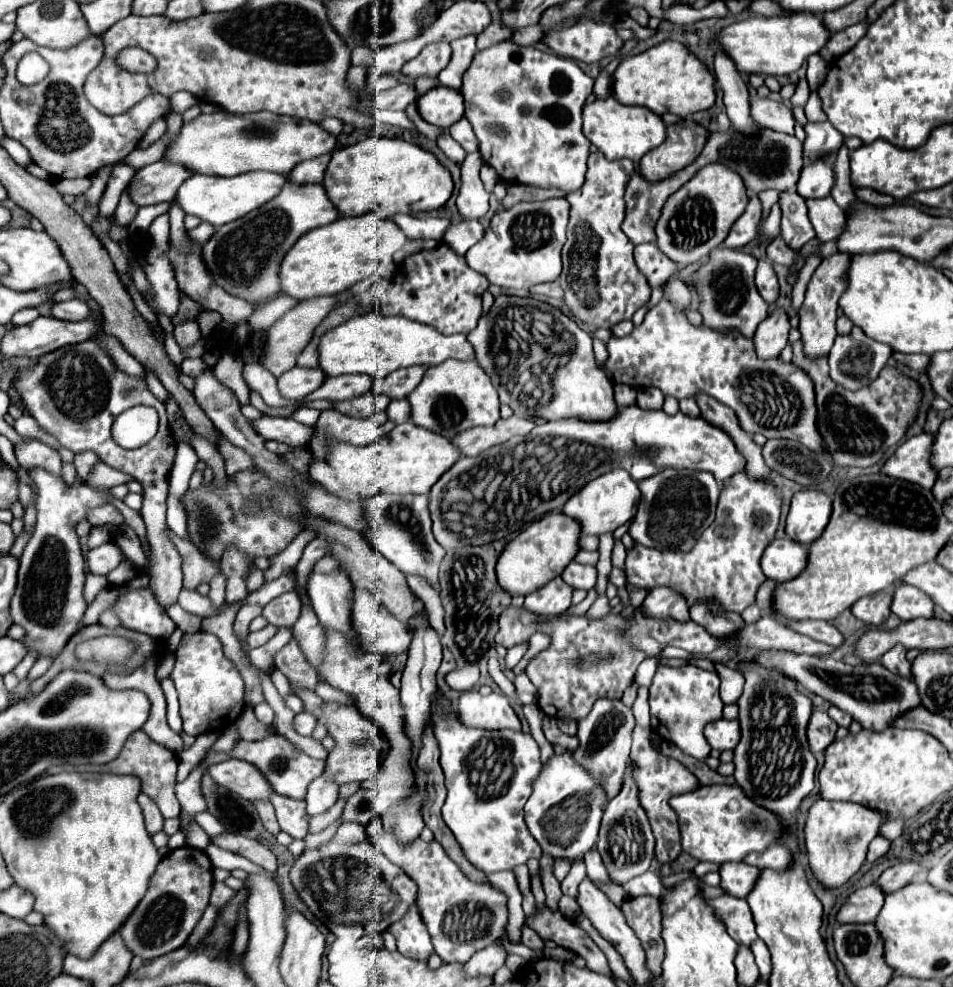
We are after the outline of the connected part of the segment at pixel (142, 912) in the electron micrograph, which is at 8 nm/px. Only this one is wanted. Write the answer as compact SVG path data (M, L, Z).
M180 847L162 857L148 883L146 895L120 927L120 935L132 955L142 957L144 961L152 961L156 957L172 953L174 949L180 949L200 921L204 909L208 907L210 889L212 863L206 851Z

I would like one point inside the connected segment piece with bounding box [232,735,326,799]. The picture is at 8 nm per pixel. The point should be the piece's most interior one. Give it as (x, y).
(289, 771)

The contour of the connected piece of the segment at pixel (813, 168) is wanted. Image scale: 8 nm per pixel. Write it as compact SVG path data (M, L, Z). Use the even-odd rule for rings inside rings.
M818 159L802 169L802 175L798 181L798 193L804 199L826 197L826 195L830 195L834 183L836 183L834 165L830 161Z

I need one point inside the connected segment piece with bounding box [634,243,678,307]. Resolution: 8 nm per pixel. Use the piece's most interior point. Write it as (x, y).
(656, 268)

